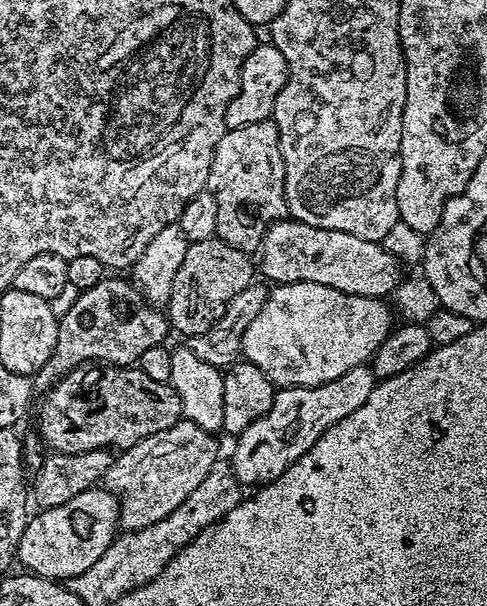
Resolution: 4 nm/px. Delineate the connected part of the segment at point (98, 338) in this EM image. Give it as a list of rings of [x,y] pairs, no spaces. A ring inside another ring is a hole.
[[[105,276],[101,282],[94,284],[94,288],[82,290],[70,310],[58,318],[58,344],[54,344],[50,360],[46,360],[46,364],[42,364],[40,371],[34,375],[34,386],[37,391],[48,391],[58,380],[62,380],[62,376],[66,376],[85,362],[99,362],[109,366],[130,366],[139,363],[146,348],[154,348],[165,341],[164,337],[170,334],[165,311],[151,305],[127,277],[120,277],[124,276]]]

